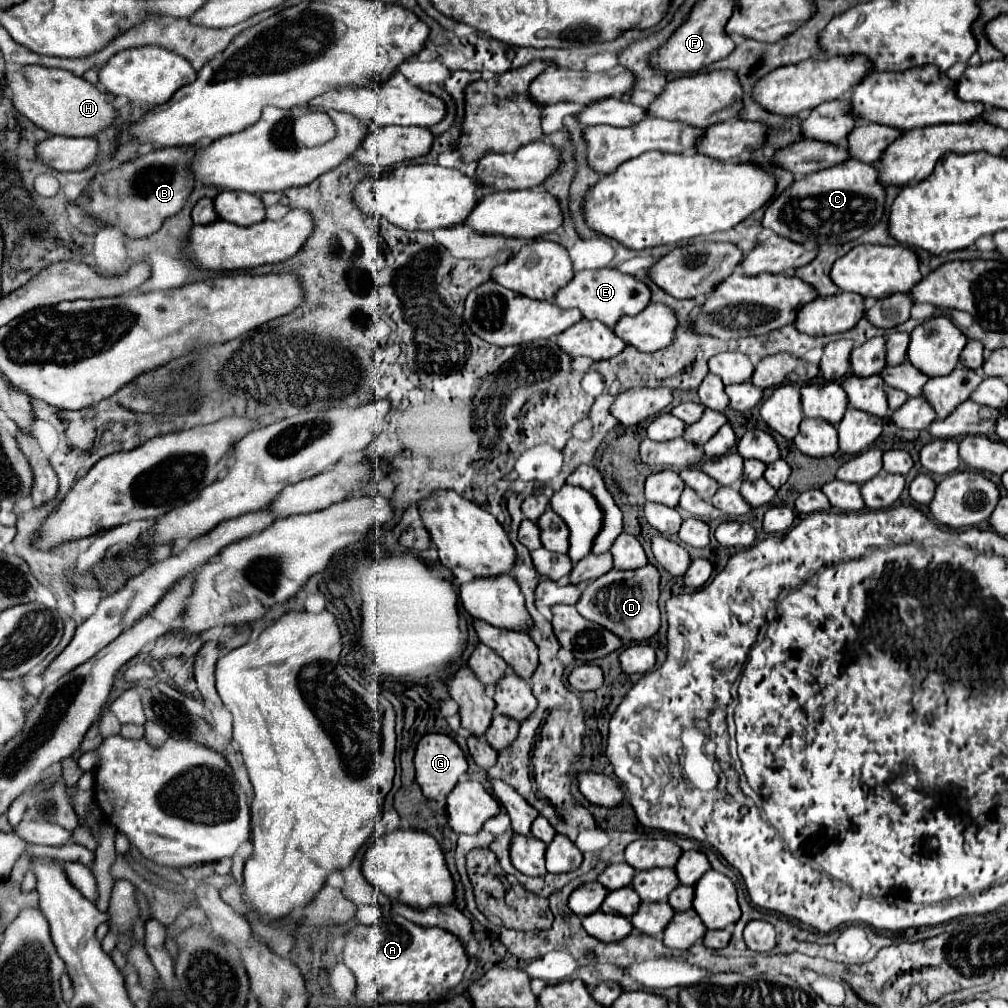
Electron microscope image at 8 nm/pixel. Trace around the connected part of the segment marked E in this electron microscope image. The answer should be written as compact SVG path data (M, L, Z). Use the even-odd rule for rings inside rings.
M614 268L600 270L584 270L578 272L558 294L554 296L554 304L560 308L578 308L586 320L600 320L604 326L614 328L622 316L634 316L644 310L650 302L650 290L638 282L634 276L622 274Z

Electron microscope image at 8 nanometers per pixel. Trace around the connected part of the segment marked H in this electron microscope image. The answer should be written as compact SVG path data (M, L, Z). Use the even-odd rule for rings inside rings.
M22 66L16 72L6 72L6 88L12 94L10 100L14 108L48 134L94 136L116 118L116 110L106 92L66 70Z

